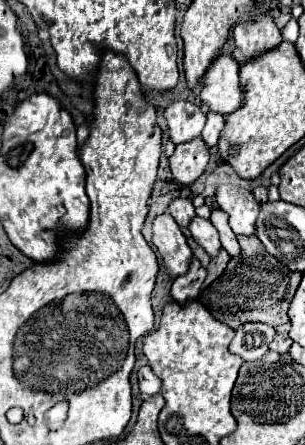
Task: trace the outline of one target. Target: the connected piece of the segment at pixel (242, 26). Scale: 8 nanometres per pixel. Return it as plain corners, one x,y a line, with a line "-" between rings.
260,17
252,23
238,23
234,27
234,41
242,53
242,63
246,63
278,47
282,35
272,17

